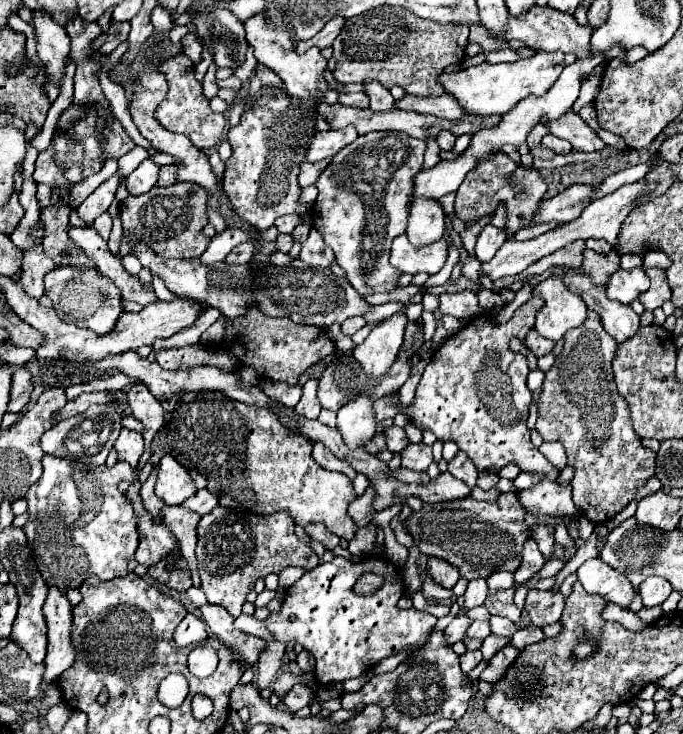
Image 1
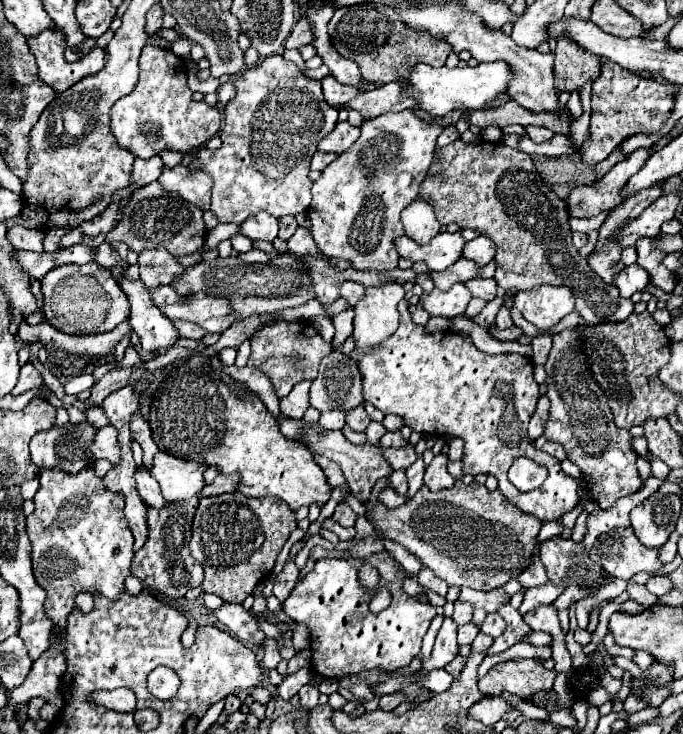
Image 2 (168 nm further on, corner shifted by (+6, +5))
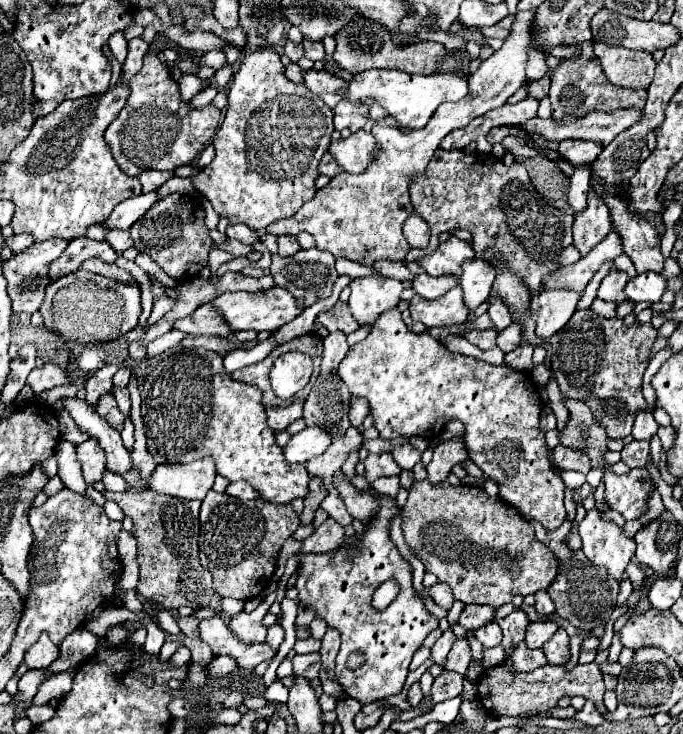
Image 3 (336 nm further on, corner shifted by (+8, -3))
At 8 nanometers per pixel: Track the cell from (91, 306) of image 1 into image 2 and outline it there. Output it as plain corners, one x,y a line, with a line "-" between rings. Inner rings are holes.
88,262
84,266
66,264
50,270
42,280
44,318
56,330
66,334
100,334
114,330
130,314
130,302
116,284
108,268

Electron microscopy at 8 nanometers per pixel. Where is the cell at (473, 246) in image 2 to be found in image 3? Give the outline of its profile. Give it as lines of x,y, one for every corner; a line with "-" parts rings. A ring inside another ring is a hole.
470,260
464,264
464,272
460,276
460,286
464,290
464,304
470,312
474,312
482,302
488,300
492,288
492,264
486,260

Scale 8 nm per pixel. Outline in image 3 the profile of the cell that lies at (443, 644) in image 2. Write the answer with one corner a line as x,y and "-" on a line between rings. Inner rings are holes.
448,628
446,632
442,632
442,636
440,636
440,638
436,640
436,644
432,646
432,658
436,660
436,664
444,666
444,660
446,660
446,656
448,656
448,652
450,652
454,640
456,640
456,636
454,636
454,632
452,632
450,628

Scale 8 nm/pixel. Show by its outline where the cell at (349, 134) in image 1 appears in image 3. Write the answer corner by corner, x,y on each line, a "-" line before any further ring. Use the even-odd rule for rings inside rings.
364,130
350,134
350,138
342,138
330,144
330,152
332,156
336,156
336,162
350,174
364,172
374,160
378,148
380,146
376,144
374,136

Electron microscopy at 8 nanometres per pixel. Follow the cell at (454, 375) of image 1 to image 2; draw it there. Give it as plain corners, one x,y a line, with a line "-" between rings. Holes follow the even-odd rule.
402,300
398,310
398,332
378,352
366,356
350,352
364,374
364,400
372,402
384,414
398,414
414,432
454,434
462,438
464,474
494,474
500,482
500,492
522,512
538,516
542,522
558,520
570,512
580,502
578,480
562,472
554,456
538,452
526,434
528,420
540,396
530,360
520,354
492,356
480,352
470,336
460,332
444,332
444,336
442,332
426,334
424,326
412,322
408,300
-
520,456
528,456
548,468
548,480
540,488
520,492
508,482
508,468

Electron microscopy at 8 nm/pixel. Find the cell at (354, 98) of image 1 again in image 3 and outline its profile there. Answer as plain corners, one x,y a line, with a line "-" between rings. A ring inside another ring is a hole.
310,68
306,74
304,74
304,84
310,92
314,92
316,96
320,96
324,100
324,104
328,108
334,108
338,102
340,102
340,94
338,90
344,88
344,80
328,74
326,70
314,70

